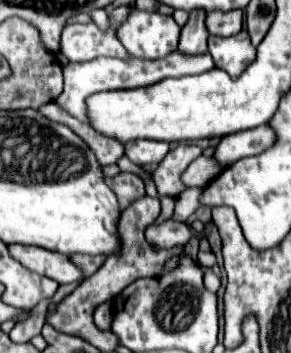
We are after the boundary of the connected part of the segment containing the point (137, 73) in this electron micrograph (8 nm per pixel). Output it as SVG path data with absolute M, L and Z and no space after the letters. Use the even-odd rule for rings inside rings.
M174 50L172 54L168 54L168 58L160 58L160 60L136 60L136 58L96 58L90 62L68 62L63 66L64 87L62 94L56 98L56 102L68 110L72 116L76 116L82 122L86 120L86 98L90 94L102 92L102 90L118 90L118 88L138 88L138 86L150 86L156 84L164 78L180 78L180 76L188 76L188 74L202 74L214 68L212 56L206 54L198 54L196 58L188 58L188 54L180 54L180 50Z

